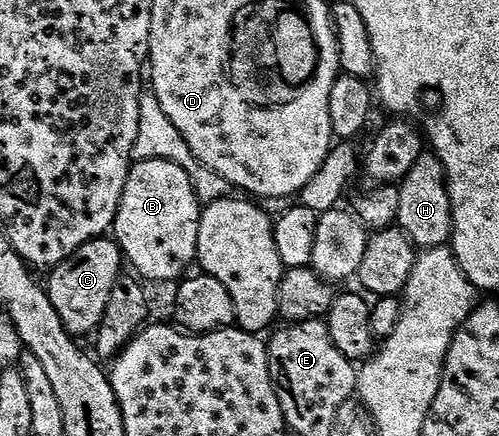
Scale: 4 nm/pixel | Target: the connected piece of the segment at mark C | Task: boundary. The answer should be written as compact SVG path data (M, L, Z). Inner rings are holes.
M111 237L95 238L87 242L78 252L74 252L65 262L59 262L51 271L46 283L46 291L62 324L73 336L91 335L99 330L100 321L106 312L106 300L110 300L110 292L114 284L122 277L120 271L122 255L119 246Z

